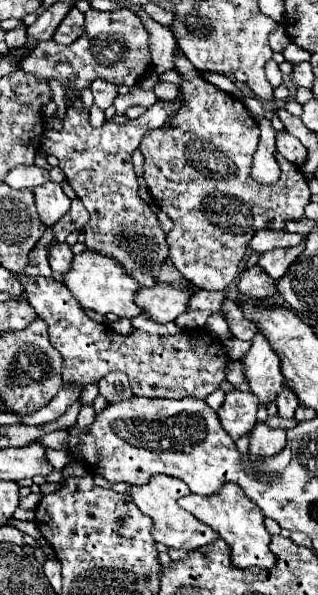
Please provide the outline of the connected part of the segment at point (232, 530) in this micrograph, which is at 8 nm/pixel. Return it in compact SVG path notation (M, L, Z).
M227 484L225 488L221 488L221 492L217 496L197 496L197 494L189 494L185 498L179 500L179 506L185 508L187 512L191 512L197 520L201 520L203 524L211 526L231 548L231 564L235 568L273 568L277 564L277 556L273 556L269 542L271 542L271 534L265 528L265 516L259 512L257 504L253 504L247 494L237 486L237 484Z

